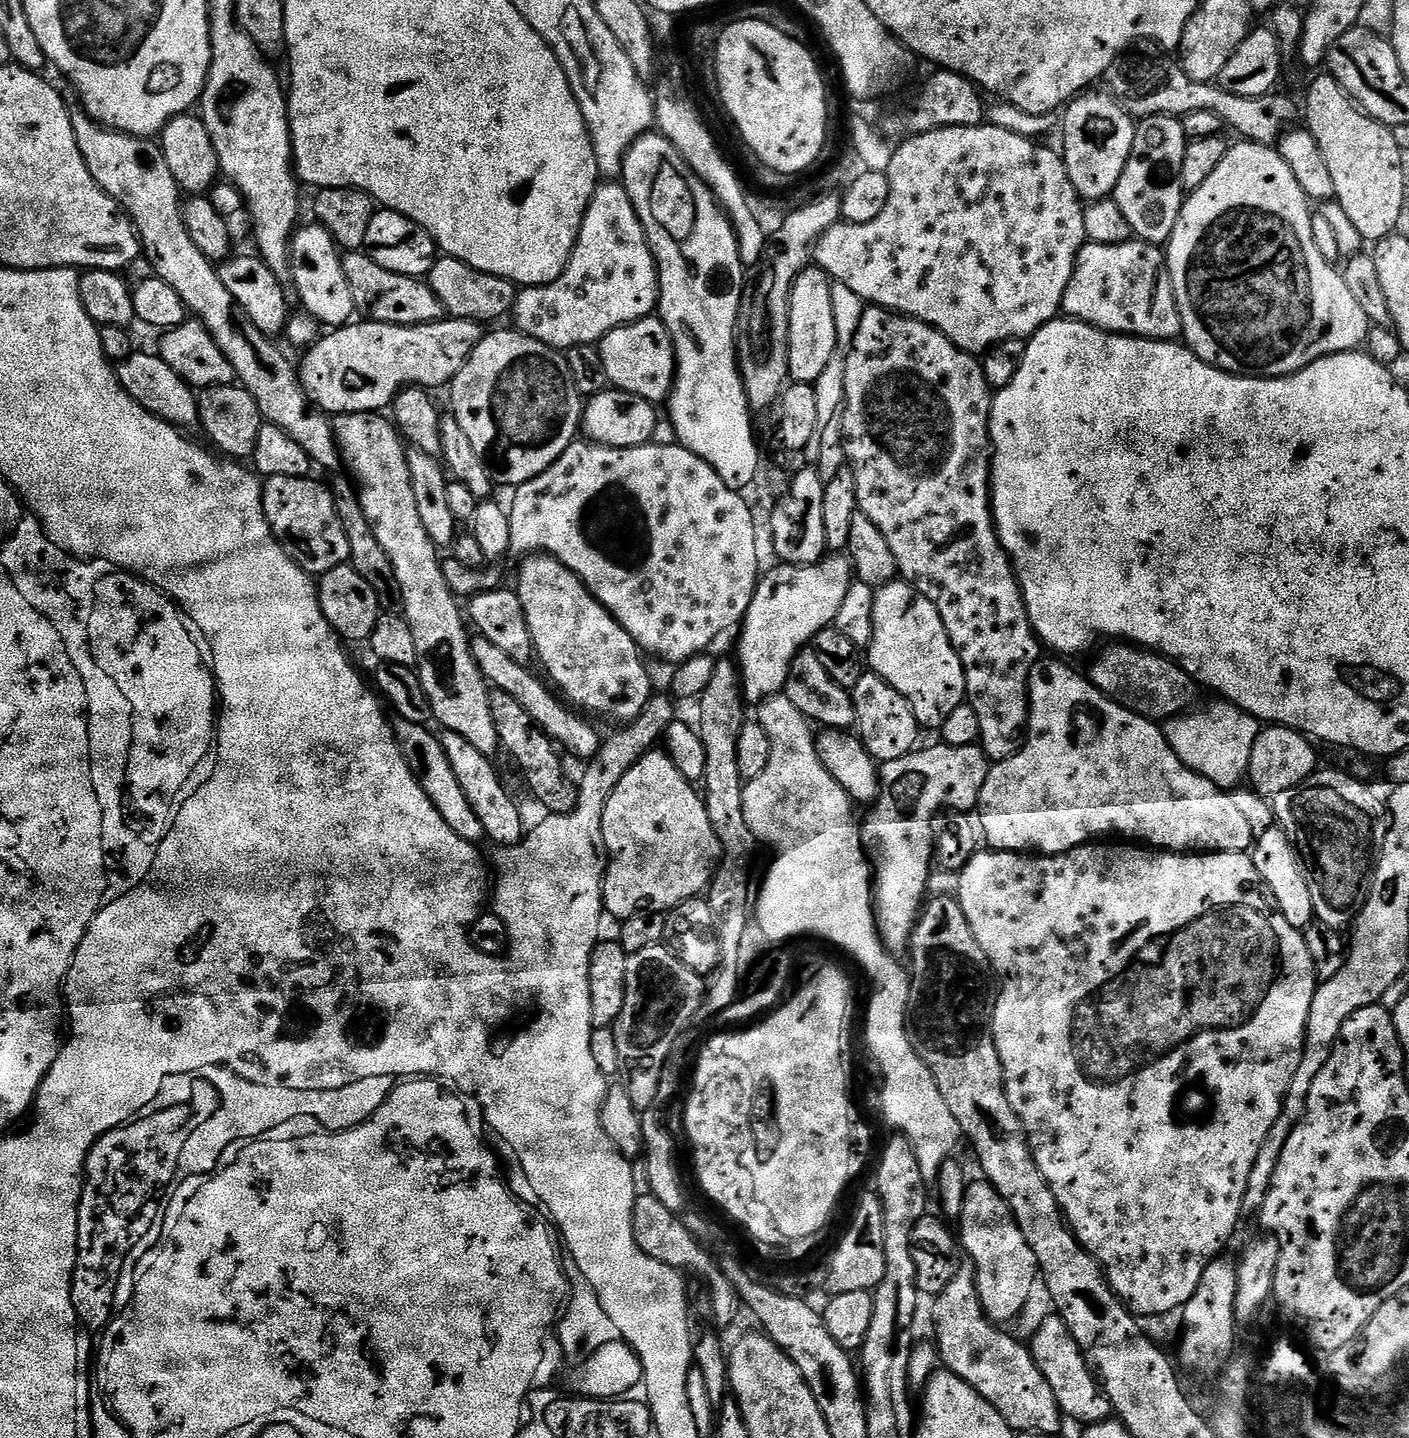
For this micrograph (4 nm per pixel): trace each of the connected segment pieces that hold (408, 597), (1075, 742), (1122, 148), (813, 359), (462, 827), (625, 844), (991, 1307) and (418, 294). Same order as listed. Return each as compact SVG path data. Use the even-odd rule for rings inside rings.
M374 412L335 417L332 420L332 434L336 438L336 447L340 450L343 467L348 467L353 478L360 483L358 499L362 510L370 522L374 538L378 538L382 550L386 550L386 558L390 558L394 566L394 578L398 582L398 590L402 590L402 615L410 626L410 634L414 634L415 667L426 690L426 698L432 707L435 723L440 723L441 729L462 734L466 742L471 742L477 750L482 750L482 754L492 758L495 757L495 752L501 751L500 739L494 730L493 719L489 716L489 691L486 681L472 657L470 635L468 636L467 630L464 629L466 616L461 606L459 608L456 605L459 604L457 596L446 586L441 557L436 557L437 546L430 534L422 530L422 522L418 519L418 505L414 502L414 486L410 486L410 470L402 437L393 421L388 418L383 420L382 417L383 415Z
M1041 658L1030 670L1028 679L1028 723L1026 725L1026 739L1023 741L1019 752L1014 753L1009 760L993 763L988 770L988 777L982 786L982 794L978 805L980 812L980 828L984 831L984 840L989 849L1002 852L1022 852L1025 854L1043 854L1046 856L1057 856L1076 848L1080 844L1087 844L1097 838L1108 838L1113 832L1116 838L1131 838L1144 846L1151 846L1156 850L1166 852L1178 852L1181 854L1191 850L1196 854L1207 854L1209 852L1248 852L1253 847L1254 837L1250 826L1242 819L1241 812L1236 809L1231 795L1225 789L1214 786L1206 778L1202 778L1194 770L1190 770L1170 750L1170 742L1166 742L1164 729L1155 720L1147 720L1130 710L1126 710L1118 702L1114 702L1109 696L1103 696L1093 686L1087 675L1075 672L1071 663L1060 658L1047 660Z
M1085 90L1081 92L1062 112L1064 115L1064 120L1062 116L1062 128L1064 124L1064 148L1062 147L1064 165L1070 174L1070 182L1074 186L1074 190L1084 202L1106 200L1115 193L1118 178L1122 178L1122 170L1126 170L1126 162L1132 153L1137 125L1137 121L1121 106L1120 101L1112 95L1111 91L1096 91Z
M809 266L798 274L788 303L788 375L797 384L815 385L838 350L832 305L833 281L819 266Z
M399 718L393 719L390 727L395 735L396 743L400 745L400 753L406 766L410 766L414 778L420 784L426 798L434 806L434 810L442 814L442 822L446 822L446 826L450 826L450 830L454 830L454 834L458 834L458 838L462 838L467 844L479 845L485 839L482 822L478 822L477 815L466 802L462 788L458 786L454 766L450 766L450 760L446 758L446 752L442 750L439 735L435 731L432 733L431 727L411 724L409 720Z
M652 750L630 766L614 787L598 825L598 836L606 853L603 911L609 917L617 916L617 921L623 922L646 911L668 912L686 900L699 897L711 883L712 861L708 850L711 828L704 801L693 788L667 753Z
M983 1178L973 1179L964 1195L958 1224L958 1240L963 1251L964 1248L968 1251L967 1259L976 1270L976 1289L985 1314L1000 1326L1007 1325L1007 1320L1015 1321L1030 1296L1031 1287L1038 1282L1038 1269L1034 1250L1022 1238L1012 1209L994 1185Z
M363 250L345 251L342 259L346 282L350 282L356 311L361 317L377 324L429 324L445 315L434 290L430 290L430 286L423 279L385 270Z

